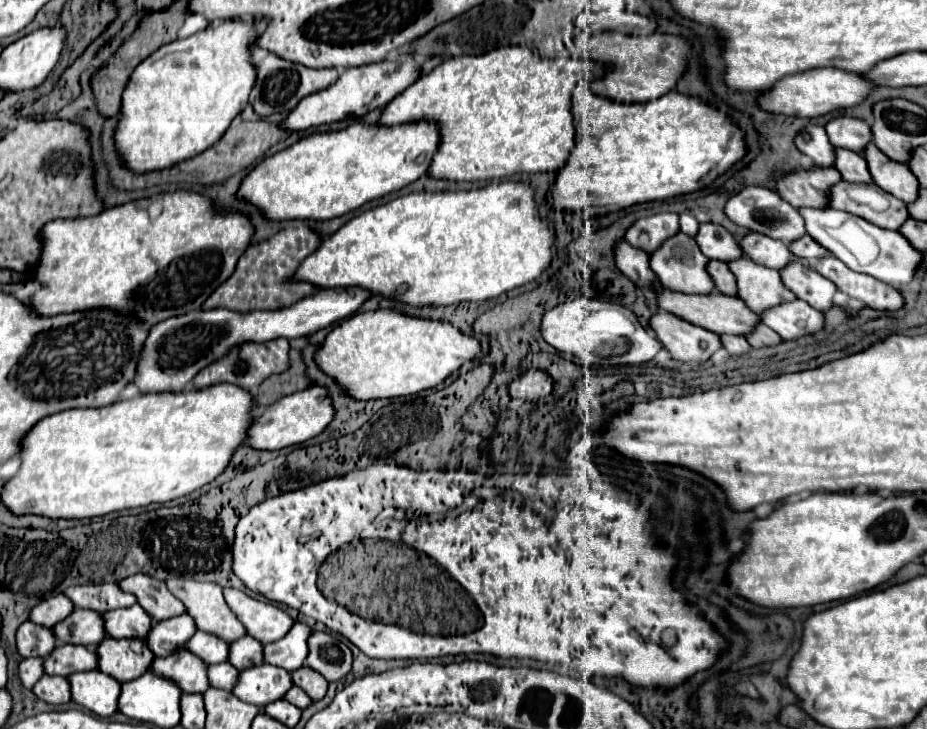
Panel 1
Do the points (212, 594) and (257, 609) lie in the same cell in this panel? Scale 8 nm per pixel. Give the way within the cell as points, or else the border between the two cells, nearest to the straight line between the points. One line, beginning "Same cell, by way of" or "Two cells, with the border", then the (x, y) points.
Two cells, with the border (224, 587), (224, 601), (243, 623), (248, 635)

